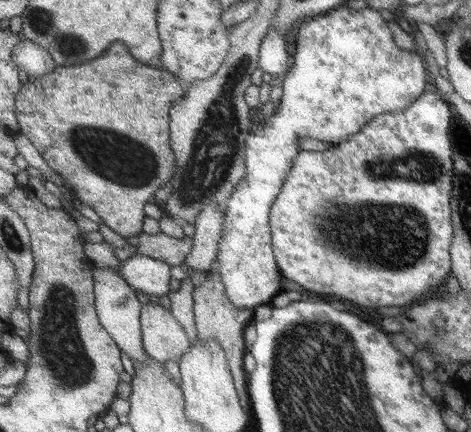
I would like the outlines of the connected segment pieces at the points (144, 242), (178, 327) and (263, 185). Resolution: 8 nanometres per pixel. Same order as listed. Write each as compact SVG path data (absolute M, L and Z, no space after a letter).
M140 233L138 238L139 242L136 246L138 253L166 262L171 267L182 266L193 245L193 238L186 236L182 240L176 240L162 234Z
M158 302L142 305L140 328L142 329L143 348L153 360L162 364L169 360L180 363L183 356L191 351L191 338L186 329L176 320L175 315L169 309L164 308Z
M344 6L333 12L325 13L324 16L316 16L309 20L302 21L297 28L298 36L296 38L296 52L294 54L295 63L293 67L283 77L282 88L283 95L280 100L280 104L276 106L275 113L269 120L265 120L264 126L254 126L254 136L249 137L247 152L246 152L246 165L247 176L235 187L235 192L228 199L228 206L224 211L224 231L222 231L222 239L220 239L220 250L218 251L217 258L220 262L218 273L223 277L223 282L227 288L227 296L231 298L232 304L236 308L250 308L256 309L256 306L268 305L271 300L284 291L282 286L283 273L279 267L278 261L275 259L273 236L271 234L271 208L278 198L280 191L283 188L283 184L287 180L288 172L291 171L292 162L298 154L299 146L298 140L300 138L316 139L330 145L340 144L342 141L350 138L360 132L360 128L364 128L367 123L370 123L372 119L378 115L384 113L393 113L396 111L404 111L408 107L412 106L412 103L416 102L416 99L420 98L420 95L424 92L424 86L426 86L426 66L422 62L422 58L418 54L414 54L414 50L400 50L394 40L392 40L392 34L390 34L390 28L386 26L386 22L382 20L382 16L378 14L378 11L368 8L364 8L363 11L356 11Z

